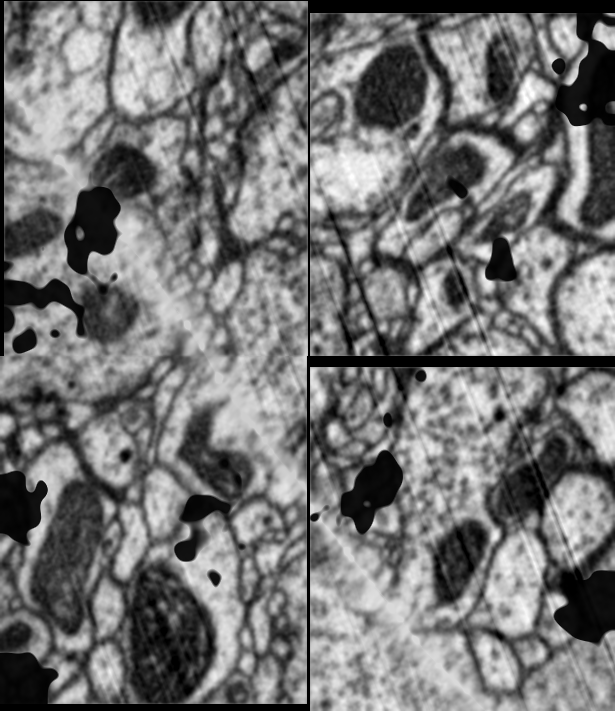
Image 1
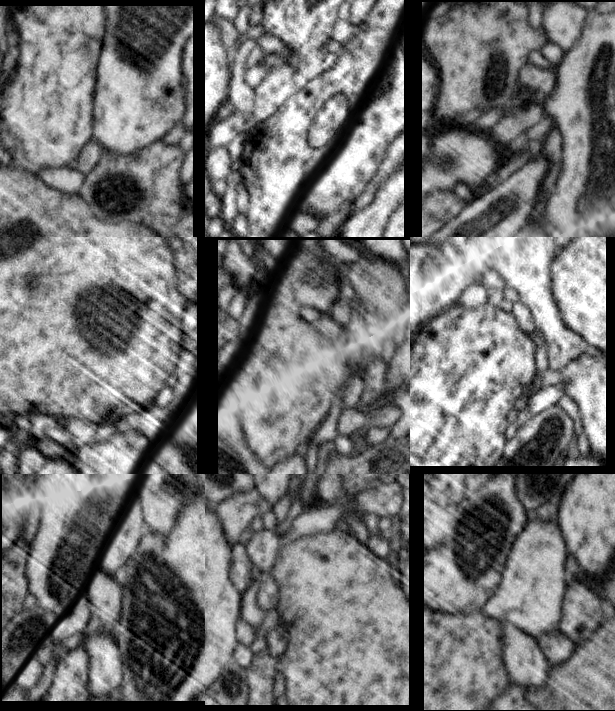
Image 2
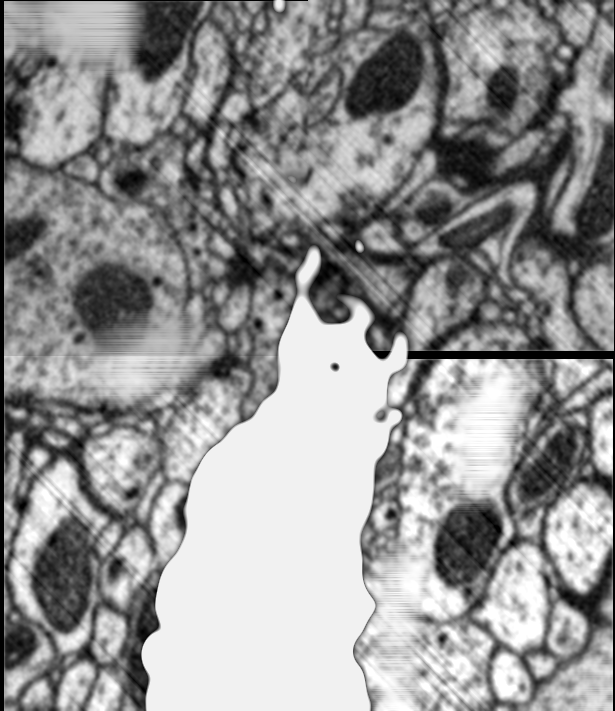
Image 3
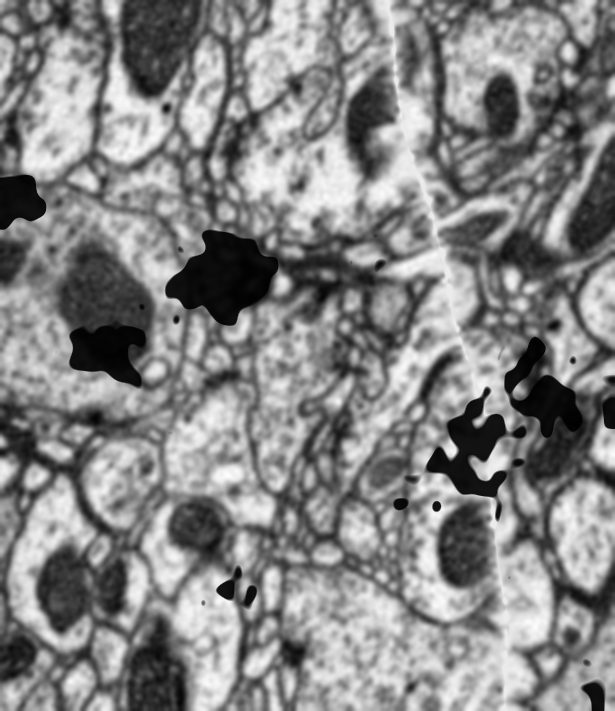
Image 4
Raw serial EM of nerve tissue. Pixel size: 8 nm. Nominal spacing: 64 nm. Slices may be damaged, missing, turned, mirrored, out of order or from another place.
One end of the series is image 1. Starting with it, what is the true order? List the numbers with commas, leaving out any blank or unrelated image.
1, 2, 3, 4

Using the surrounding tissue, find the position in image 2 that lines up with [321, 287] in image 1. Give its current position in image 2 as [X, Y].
[312, 275]

